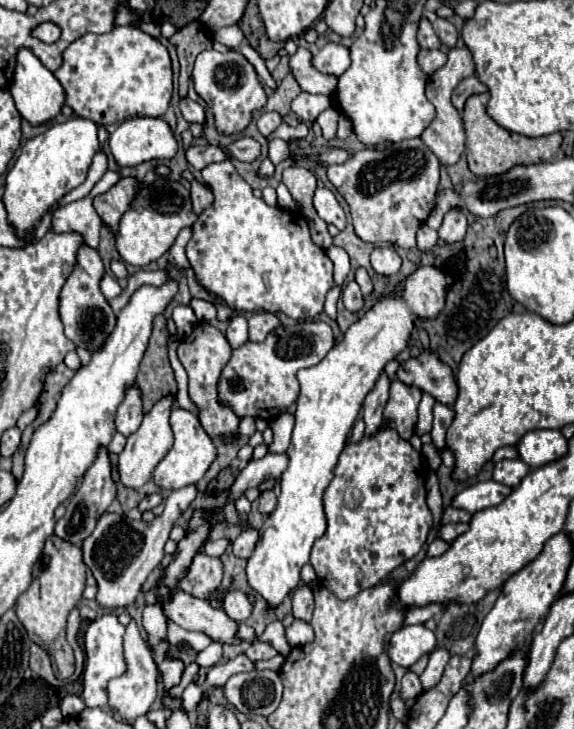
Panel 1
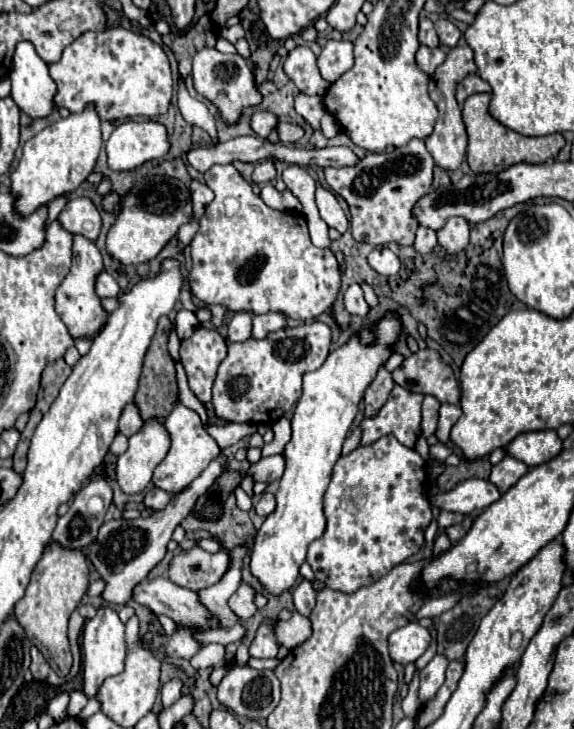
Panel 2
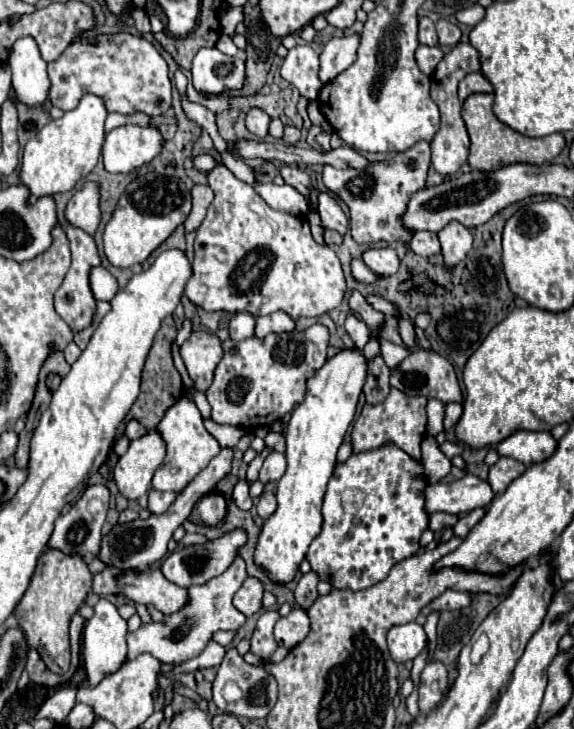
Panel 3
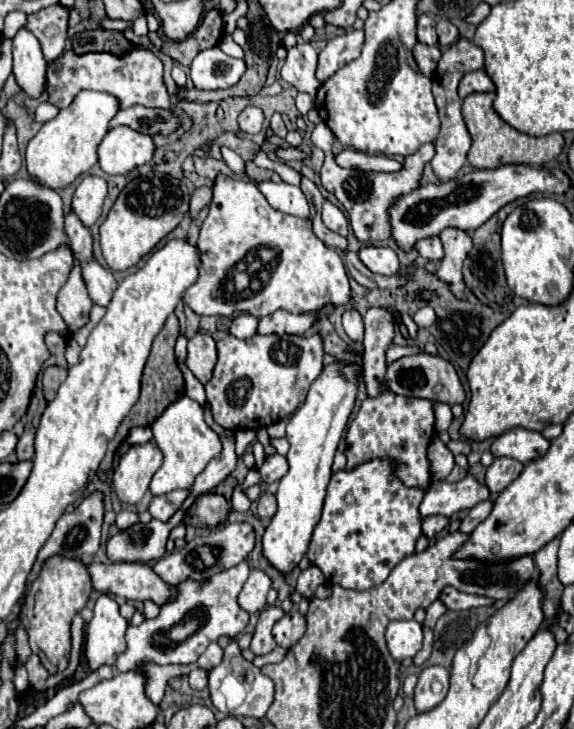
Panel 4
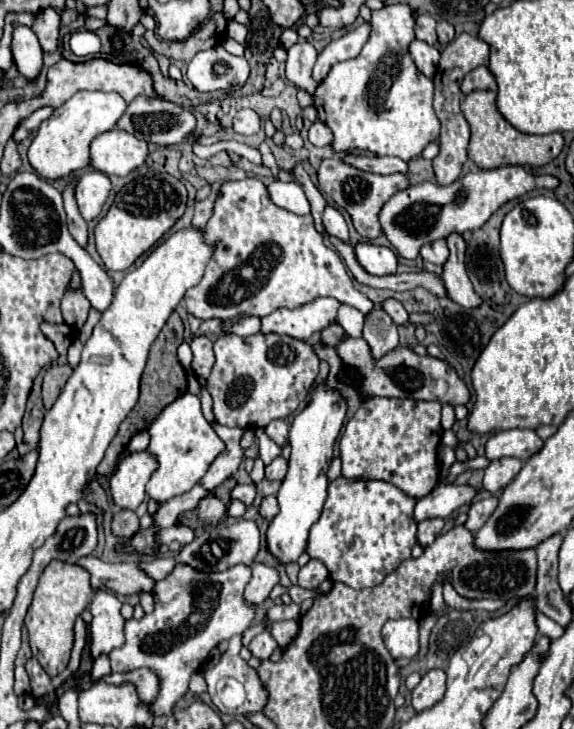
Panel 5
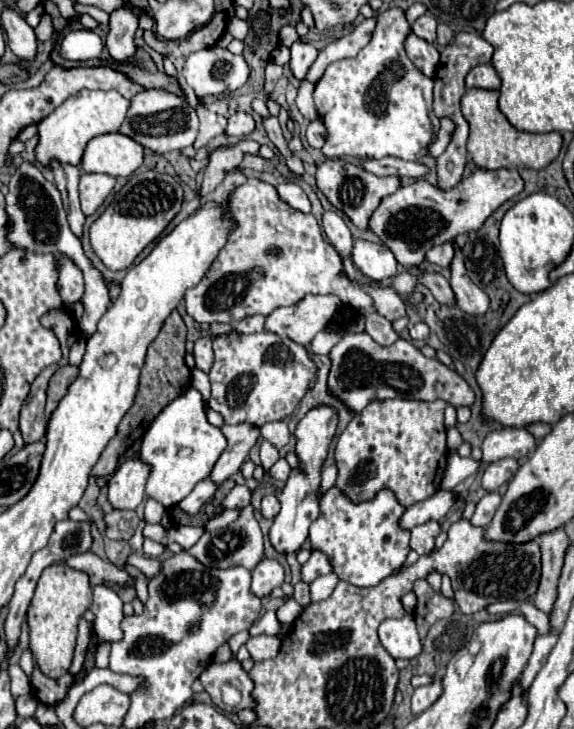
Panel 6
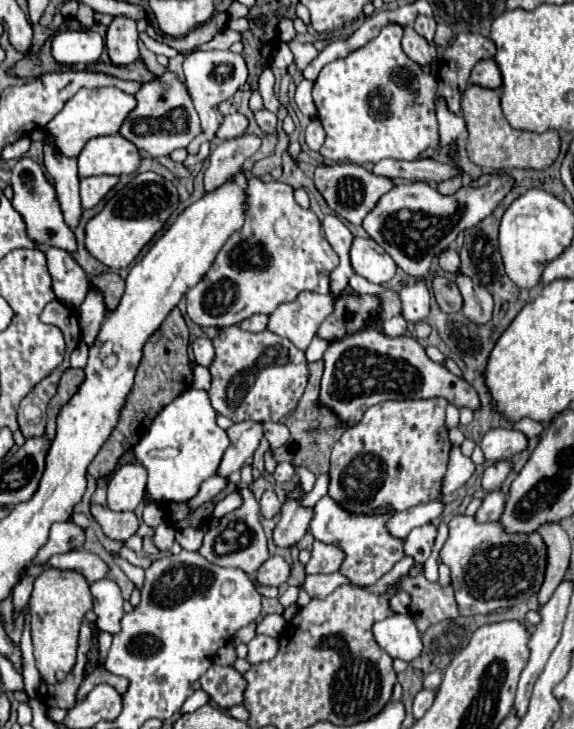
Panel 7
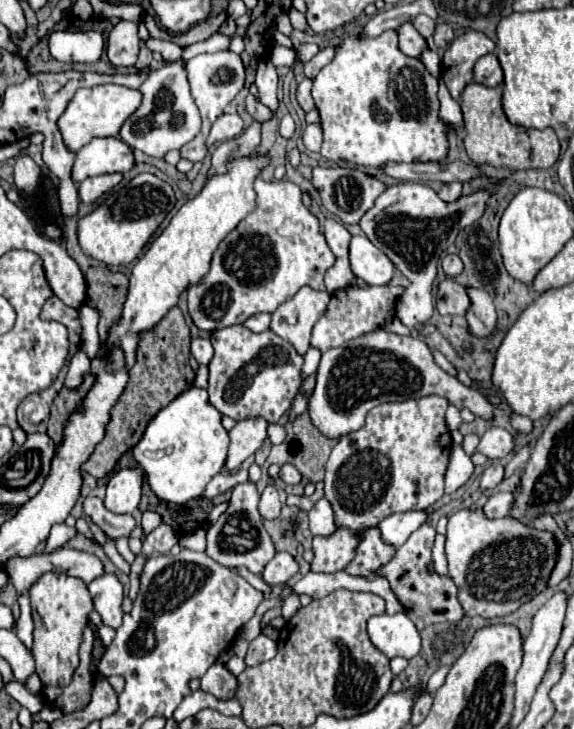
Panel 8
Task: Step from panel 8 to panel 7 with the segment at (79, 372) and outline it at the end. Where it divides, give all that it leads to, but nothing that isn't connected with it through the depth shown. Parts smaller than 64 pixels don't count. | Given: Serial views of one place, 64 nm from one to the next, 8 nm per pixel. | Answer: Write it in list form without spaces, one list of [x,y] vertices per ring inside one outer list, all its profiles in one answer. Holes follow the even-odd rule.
[[[80,342],[70,354],[70,366],[72,368],[84,368],[86,358],[88,358],[88,346],[84,346],[84,342]]]

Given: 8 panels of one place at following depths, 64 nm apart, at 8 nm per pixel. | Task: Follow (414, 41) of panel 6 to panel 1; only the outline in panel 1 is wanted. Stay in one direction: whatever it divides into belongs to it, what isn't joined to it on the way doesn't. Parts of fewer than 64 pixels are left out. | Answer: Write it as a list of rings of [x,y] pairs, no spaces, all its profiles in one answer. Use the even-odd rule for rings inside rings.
[[[420,50],[418,64],[426,74],[434,74],[446,62],[446,54],[442,50]]]

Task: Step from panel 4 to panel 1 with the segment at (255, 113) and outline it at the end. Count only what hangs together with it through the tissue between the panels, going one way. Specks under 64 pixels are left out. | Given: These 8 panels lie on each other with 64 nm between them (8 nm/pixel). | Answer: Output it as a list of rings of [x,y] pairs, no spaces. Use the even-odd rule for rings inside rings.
[[[264,112],[256,124],[264,136],[270,136],[282,124],[282,116],[278,112]]]

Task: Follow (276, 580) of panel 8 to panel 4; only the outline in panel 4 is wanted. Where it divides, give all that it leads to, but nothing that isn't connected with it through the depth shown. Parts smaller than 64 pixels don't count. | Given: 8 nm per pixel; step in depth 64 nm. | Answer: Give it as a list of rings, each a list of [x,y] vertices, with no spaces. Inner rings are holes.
[[[252,570],[244,588],[242,588],[242,592],[238,594],[240,608],[246,610],[248,614],[264,610],[268,590],[270,590],[270,578],[260,570]]]

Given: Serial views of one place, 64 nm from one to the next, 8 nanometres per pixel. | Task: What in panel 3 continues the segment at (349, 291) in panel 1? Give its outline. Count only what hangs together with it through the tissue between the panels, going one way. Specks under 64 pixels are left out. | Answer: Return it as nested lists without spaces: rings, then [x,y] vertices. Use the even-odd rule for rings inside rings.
[[[352,290],[352,292],[350,292],[348,304],[350,304],[352,312],[354,312],[362,322],[366,322],[366,324],[372,328],[372,332],[376,332],[376,328],[378,328],[378,324],[382,322],[384,316],[382,316],[382,312],[376,312],[376,310],[366,302],[366,298],[360,294],[360,290]]]

